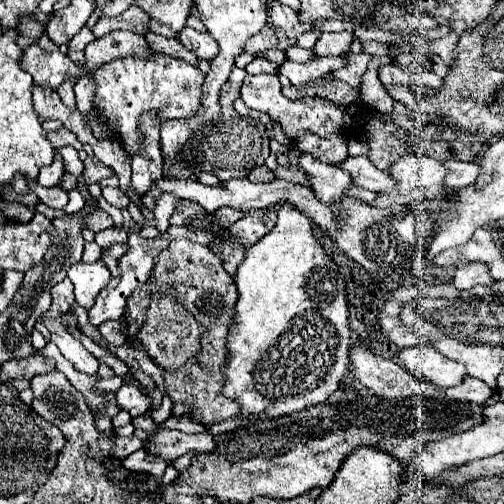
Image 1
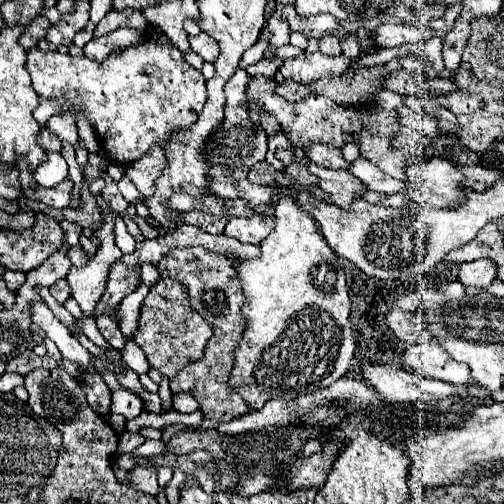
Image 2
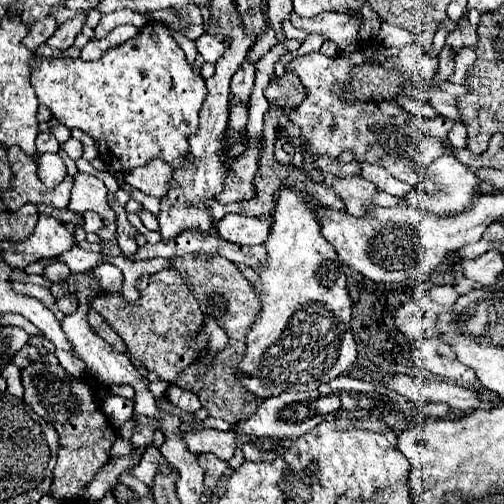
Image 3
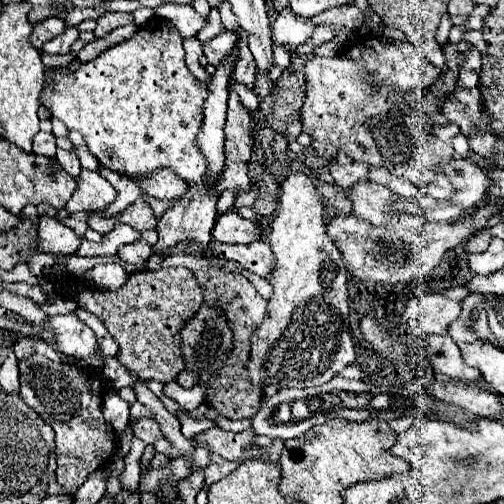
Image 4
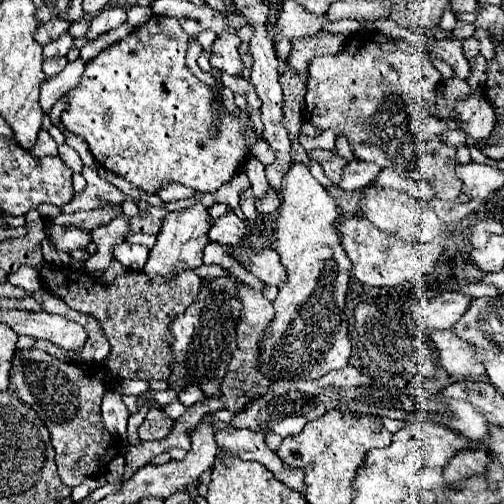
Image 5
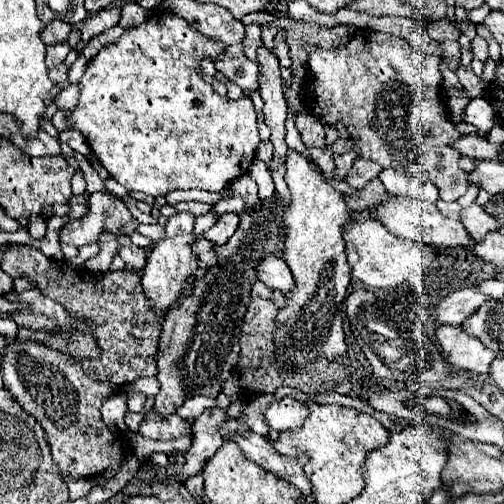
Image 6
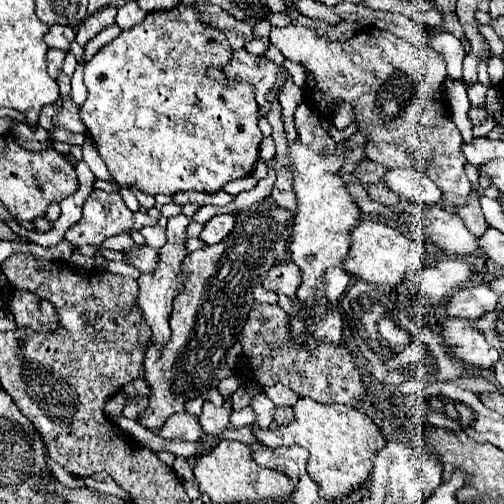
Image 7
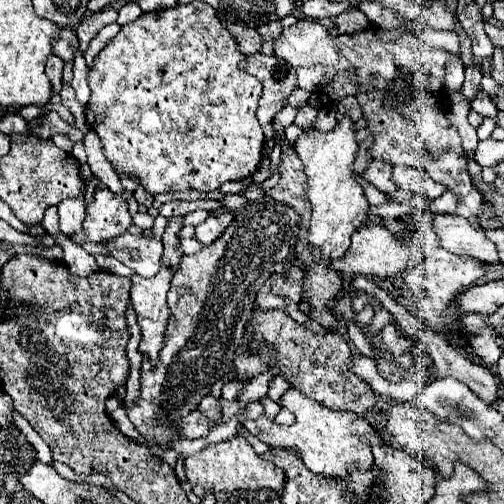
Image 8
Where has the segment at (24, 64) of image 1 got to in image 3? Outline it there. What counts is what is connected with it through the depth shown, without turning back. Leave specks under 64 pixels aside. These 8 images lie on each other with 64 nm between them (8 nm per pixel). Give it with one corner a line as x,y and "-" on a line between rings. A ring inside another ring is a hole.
148,20
134,40
108,50
96,62
36,56
32,70
32,86
40,104
48,106
64,126
88,132
108,168
130,172
152,158
164,158
174,168
180,166
188,150
186,138
198,128
206,84
202,76
194,74
162,22

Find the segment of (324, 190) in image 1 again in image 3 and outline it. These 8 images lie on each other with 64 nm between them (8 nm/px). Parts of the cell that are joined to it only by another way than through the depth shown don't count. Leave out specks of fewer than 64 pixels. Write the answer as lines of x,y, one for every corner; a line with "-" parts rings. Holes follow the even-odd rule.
322,172
324,186
334,188
340,200
344,202
344,208
352,216
364,216
366,208
372,204
372,198
376,196
376,186
360,176
348,176
348,178
336,178
330,172

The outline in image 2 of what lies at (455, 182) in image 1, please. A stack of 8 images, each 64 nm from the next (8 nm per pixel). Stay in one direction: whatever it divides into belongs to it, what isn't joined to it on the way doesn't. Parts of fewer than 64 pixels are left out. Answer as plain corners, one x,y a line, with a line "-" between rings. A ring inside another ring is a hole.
458,166
462,176
464,176
464,186
476,190
476,192
484,192
496,178
500,178
500,172
496,168
488,168
488,166

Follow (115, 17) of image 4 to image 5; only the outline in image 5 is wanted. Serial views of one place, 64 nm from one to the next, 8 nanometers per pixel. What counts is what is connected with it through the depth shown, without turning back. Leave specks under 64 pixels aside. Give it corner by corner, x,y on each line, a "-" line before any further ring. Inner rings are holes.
114,6
114,8
104,8
98,16
94,16
92,26
90,26
88,34
86,34
88,40
94,40
94,38
98,38
98,36
104,34
104,32
122,26
122,24
126,22
126,18
128,18
126,12
124,12
122,8
118,8
118,6

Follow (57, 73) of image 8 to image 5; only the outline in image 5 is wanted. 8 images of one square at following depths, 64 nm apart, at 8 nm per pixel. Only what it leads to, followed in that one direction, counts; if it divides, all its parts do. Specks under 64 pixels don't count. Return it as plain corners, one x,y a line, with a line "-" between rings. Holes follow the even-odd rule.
66,32
66,34
64,34
64,36
60,36
58,40
54,40
52,44
46,44
46,46
44,46
44,56
46,56
46,58
66,56
66,54
68,54
68,50
70,50
70,46
72,46
72,42
74,42
74,38

